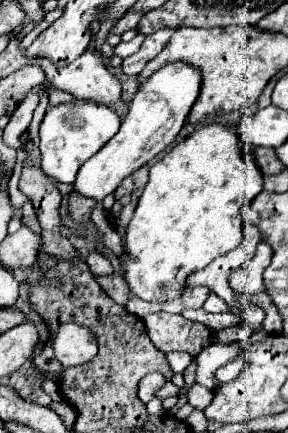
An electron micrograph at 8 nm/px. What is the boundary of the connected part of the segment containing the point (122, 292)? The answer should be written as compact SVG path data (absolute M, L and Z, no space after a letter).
M110 274L110 276L96 276L96 282L100 288L120 306L126 304L128 300L128 286L124 284L124 278L120 274Z

